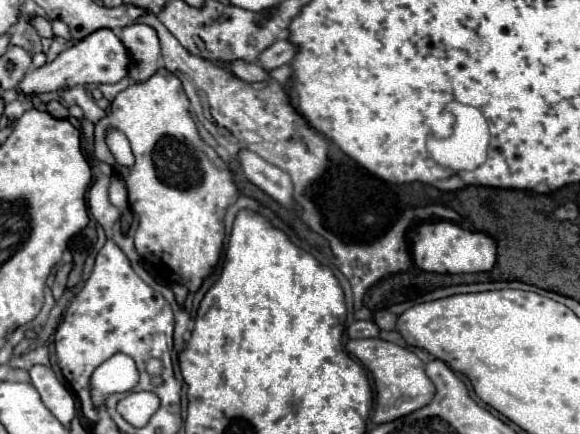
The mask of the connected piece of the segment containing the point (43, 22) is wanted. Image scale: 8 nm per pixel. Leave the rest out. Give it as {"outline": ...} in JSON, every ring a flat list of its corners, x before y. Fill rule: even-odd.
{"outline":[[33,16,33,26,37,30,39,36,45,36,45,38,53,38,53,32,51,32,51,24,47,18,43,16]]}

